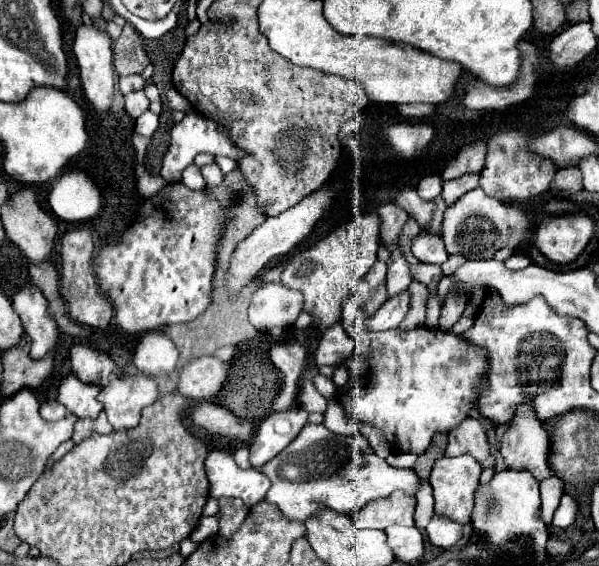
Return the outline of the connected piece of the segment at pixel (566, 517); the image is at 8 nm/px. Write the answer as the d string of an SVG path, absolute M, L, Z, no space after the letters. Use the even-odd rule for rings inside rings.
M563 494L561 496L561 502L559 502L557 510L555 510L555 516L553 516L551 526L553 528L569 528L575 522L575 514L577 514L575 500L569 494Z

